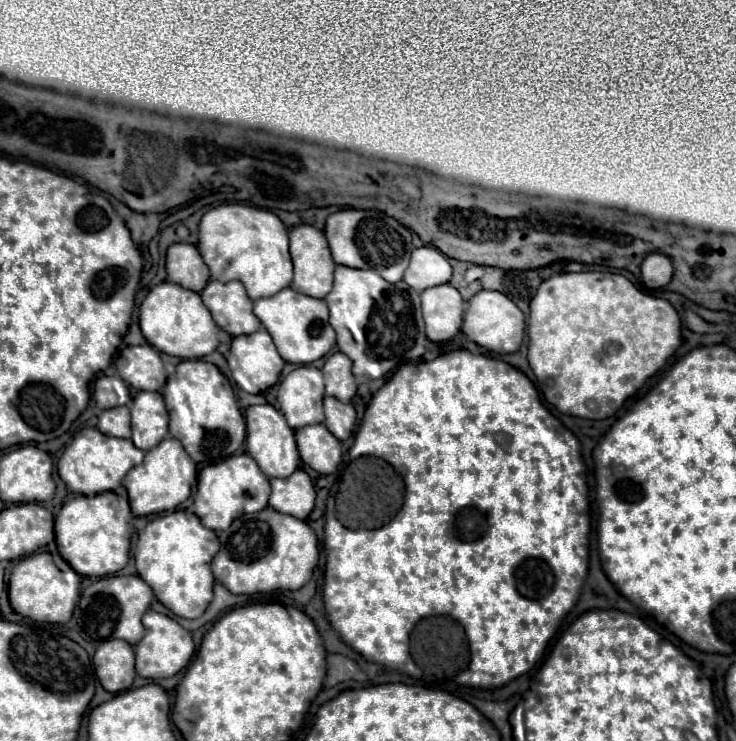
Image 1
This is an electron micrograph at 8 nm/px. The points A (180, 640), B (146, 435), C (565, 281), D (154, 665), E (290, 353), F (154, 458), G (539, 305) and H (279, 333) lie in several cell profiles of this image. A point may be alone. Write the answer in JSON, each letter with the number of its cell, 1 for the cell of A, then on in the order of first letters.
{"A":1,"B":2,"C":3,"D":1,"E":4,"F":5,"G":3,"H":4}

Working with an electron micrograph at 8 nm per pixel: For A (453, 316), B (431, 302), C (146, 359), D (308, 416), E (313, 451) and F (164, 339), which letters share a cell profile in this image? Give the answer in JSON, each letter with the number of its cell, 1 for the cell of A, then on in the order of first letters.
{"A":1,"B":1,"C":2,"D":3,"E":4,"F":5}

